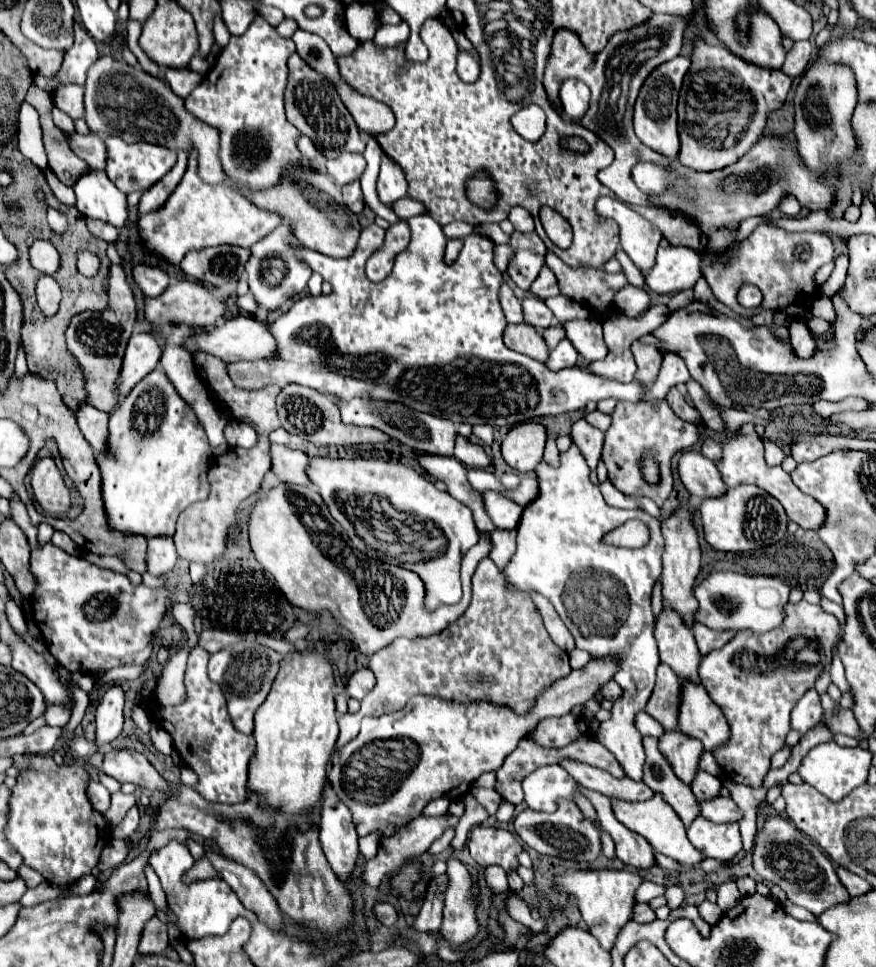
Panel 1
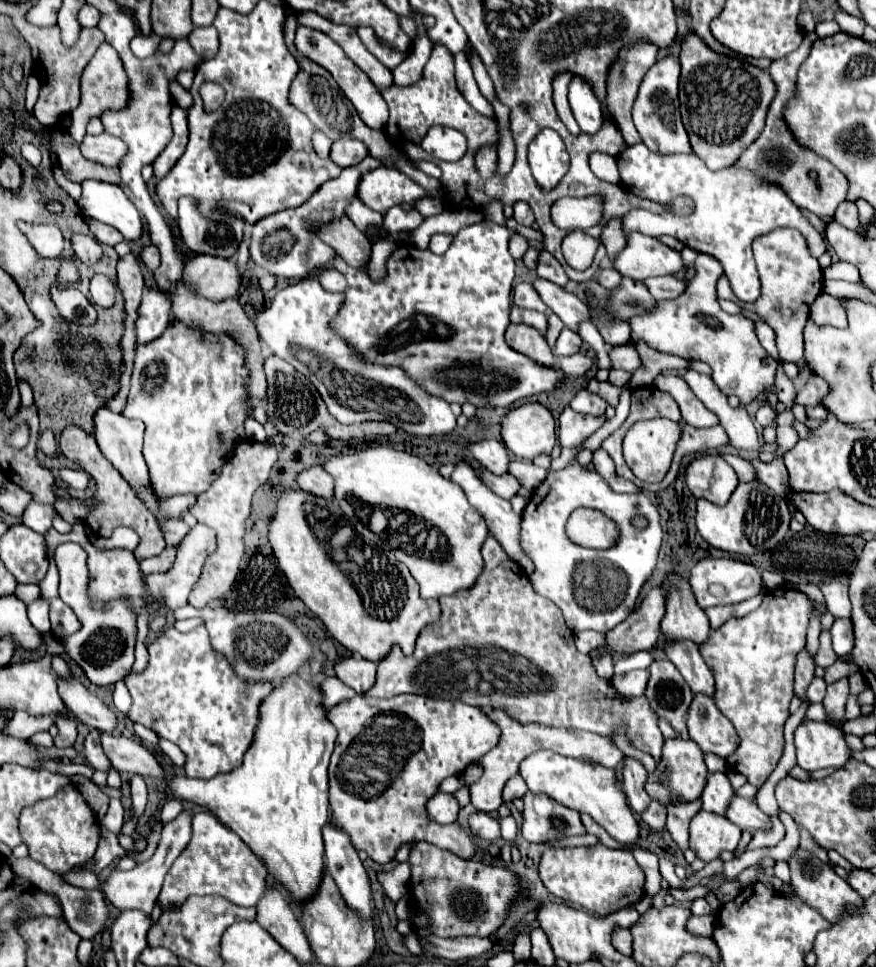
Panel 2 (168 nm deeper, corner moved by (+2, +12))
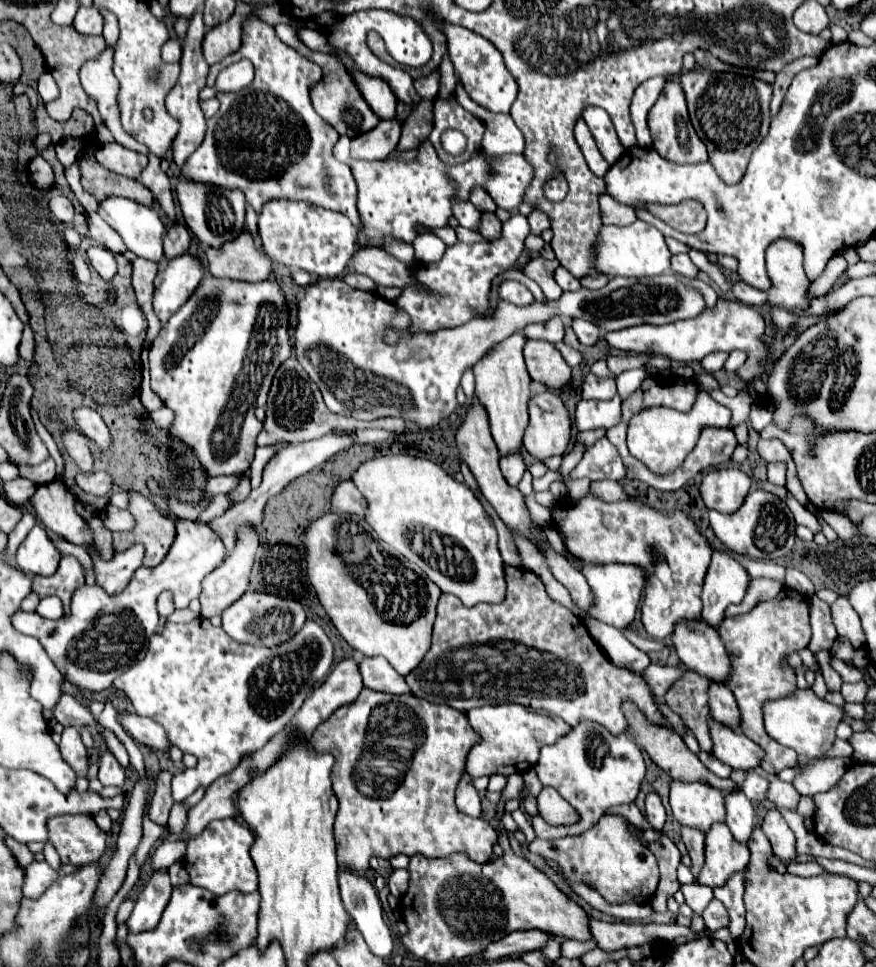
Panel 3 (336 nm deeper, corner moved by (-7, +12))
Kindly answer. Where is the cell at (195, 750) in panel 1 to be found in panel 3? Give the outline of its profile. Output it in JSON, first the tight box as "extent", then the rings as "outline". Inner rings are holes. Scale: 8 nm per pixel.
{"extent":[114,617,334,801],"outline":[[[196,617],[190,623],[166,623],[160,633],[152,635],[144,659],[122,673],[114,681],[114,687],[130,697],[138,715],[164,725],[178,749],[198,757],[194,769],[184,769],[171,781],[174,801],[184,801],[198,787],[208,787],[214,779],[230,773],[246,753],[258,751],[272,735],[276,735],[276,731],[282,731],[302,707],[308,689],[314,689],[326,679],[332,661],[334,645],[324,629],[312,619],[308,619],[288,641],[276,647],[264,647],[238,643],[222,627],[214,627],[204,617]]]}

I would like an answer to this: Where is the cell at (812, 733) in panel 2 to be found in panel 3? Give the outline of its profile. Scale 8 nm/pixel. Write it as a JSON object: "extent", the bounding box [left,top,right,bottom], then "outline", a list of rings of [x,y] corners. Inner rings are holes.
{"extent":[764,689,842,759],"outline":[[[796,689],[792,695],[766,701],[764,707],[766,733],[780,745],[792,747],[800,757],[820,759],[836,739],[836,725],[842,721],[842,707],[818,699],[812,689]]]}

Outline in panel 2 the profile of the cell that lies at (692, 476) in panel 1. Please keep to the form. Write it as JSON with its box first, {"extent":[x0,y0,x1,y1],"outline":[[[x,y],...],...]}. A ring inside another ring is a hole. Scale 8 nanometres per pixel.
{"extent":[685,455,739,505],"outline":[[[699,455],[685,469],[685,481],[695,497],[723,505],[735,491],[739,479],[731,465],[719,455]]]}

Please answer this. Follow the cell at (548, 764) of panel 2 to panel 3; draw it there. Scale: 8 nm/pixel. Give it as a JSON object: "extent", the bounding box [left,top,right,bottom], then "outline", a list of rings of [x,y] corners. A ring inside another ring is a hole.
{"extent":[532,719,646,840],"outline":[[[580,719],[580,723],[554,745],[544,745],[534,769],[542,785],[554,787],[582,815],[578,823],[566,828],[549,826],[540,815],[532,817],[536,836],[546,840],[584,833],[606,813],[608,807],[632,803],[646,775],[642,751],[632,739],[628,739],[628,735],[612,735],[606,727],[588,719]]]}

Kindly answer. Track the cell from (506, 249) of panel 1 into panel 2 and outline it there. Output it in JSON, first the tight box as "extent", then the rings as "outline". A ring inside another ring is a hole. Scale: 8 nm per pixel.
{"extent":[509,235,529,259],"outline":[[[511,235],[511,239],[509,239],[509,253],[513,255],[513,259],[521,259],[525,255],[527,247],[529,247],[529,243],[527,243],[525,237]]]}

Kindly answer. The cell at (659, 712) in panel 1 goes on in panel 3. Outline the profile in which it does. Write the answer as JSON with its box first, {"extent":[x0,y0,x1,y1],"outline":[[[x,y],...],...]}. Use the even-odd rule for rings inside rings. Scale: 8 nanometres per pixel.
{"extent":[664,671,712,751],"outline":[[[686,671],[684,679],[664,695],[664,703],[676,711],[688,729],[698,739],[702,751],[712,751],[712,737],[710,737],[710,707],[708,707],[708,679],[702,675],[694,675],[694,671]],[[706,711],[706,713],[704,713]],[[706,715],[706,717],[704,717]]]}

